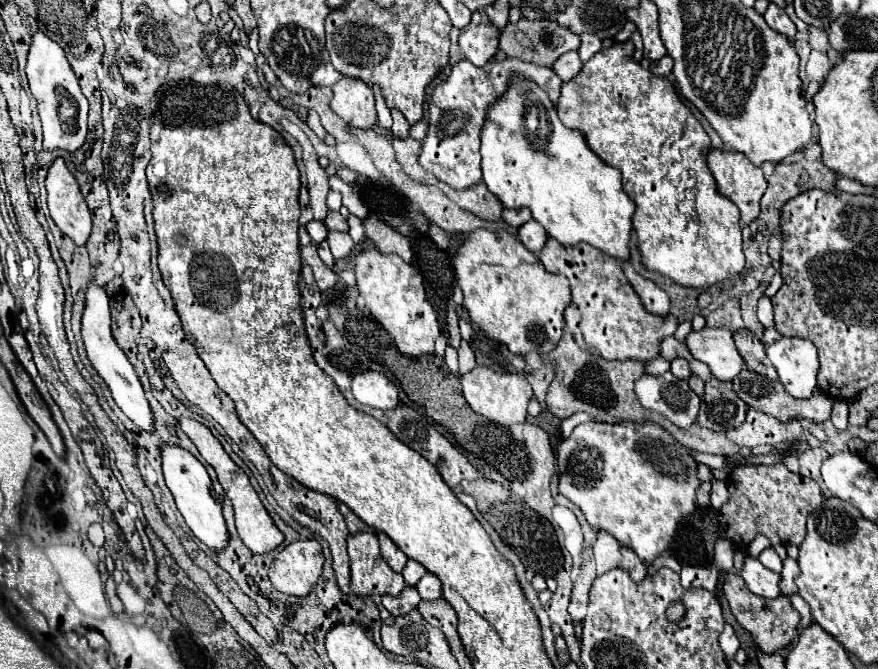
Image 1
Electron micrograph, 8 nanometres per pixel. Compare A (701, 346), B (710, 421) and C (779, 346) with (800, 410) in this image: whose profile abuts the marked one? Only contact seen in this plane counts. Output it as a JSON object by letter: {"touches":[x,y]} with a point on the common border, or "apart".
{"A":{"touches":[739,374]},"B":{"touches":[738,395]},"C":{"touches":[794,396]}}

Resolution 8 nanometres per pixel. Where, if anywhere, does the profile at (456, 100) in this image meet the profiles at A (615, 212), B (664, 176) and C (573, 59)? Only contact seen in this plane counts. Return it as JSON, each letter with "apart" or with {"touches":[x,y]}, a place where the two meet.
{"A":{"touches":[494,101]},"B":{"touches":[559,92]},"C":{"touches":[556,75]}}

